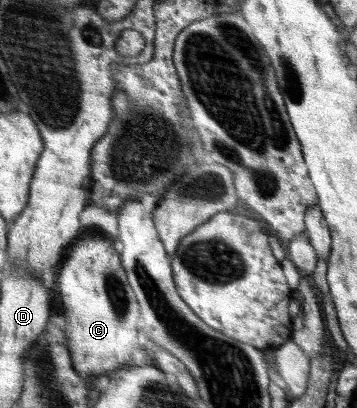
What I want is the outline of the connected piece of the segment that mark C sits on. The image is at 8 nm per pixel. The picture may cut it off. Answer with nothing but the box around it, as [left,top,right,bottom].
[55,237,142,381]

